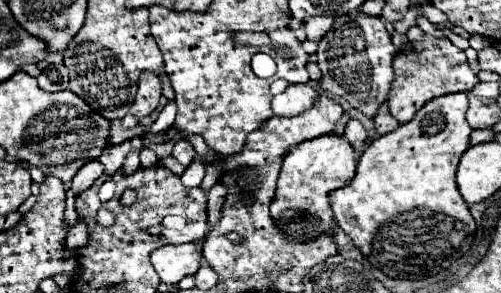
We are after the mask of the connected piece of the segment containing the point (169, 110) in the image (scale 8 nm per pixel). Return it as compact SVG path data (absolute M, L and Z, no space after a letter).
M168 102L168 104L164 106L164 110L158 114L158 118L156 118L156 122L154 122L152 126L143 128L137 124L137 136L141 137L147 132L153 132L154 134L166 132L166 130L174 124L174 118L176 118L176 102Z

